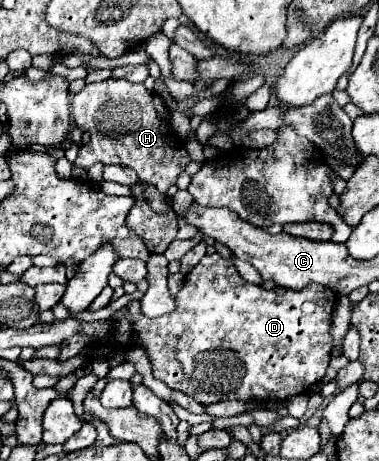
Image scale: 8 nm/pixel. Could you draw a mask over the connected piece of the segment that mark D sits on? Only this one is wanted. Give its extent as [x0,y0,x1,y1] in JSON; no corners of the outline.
[79,253,335,405]

